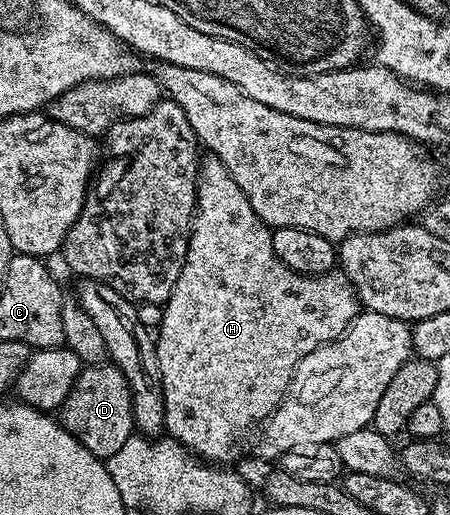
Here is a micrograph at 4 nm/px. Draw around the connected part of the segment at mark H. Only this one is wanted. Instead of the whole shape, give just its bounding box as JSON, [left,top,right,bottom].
[154,153,360,464]

